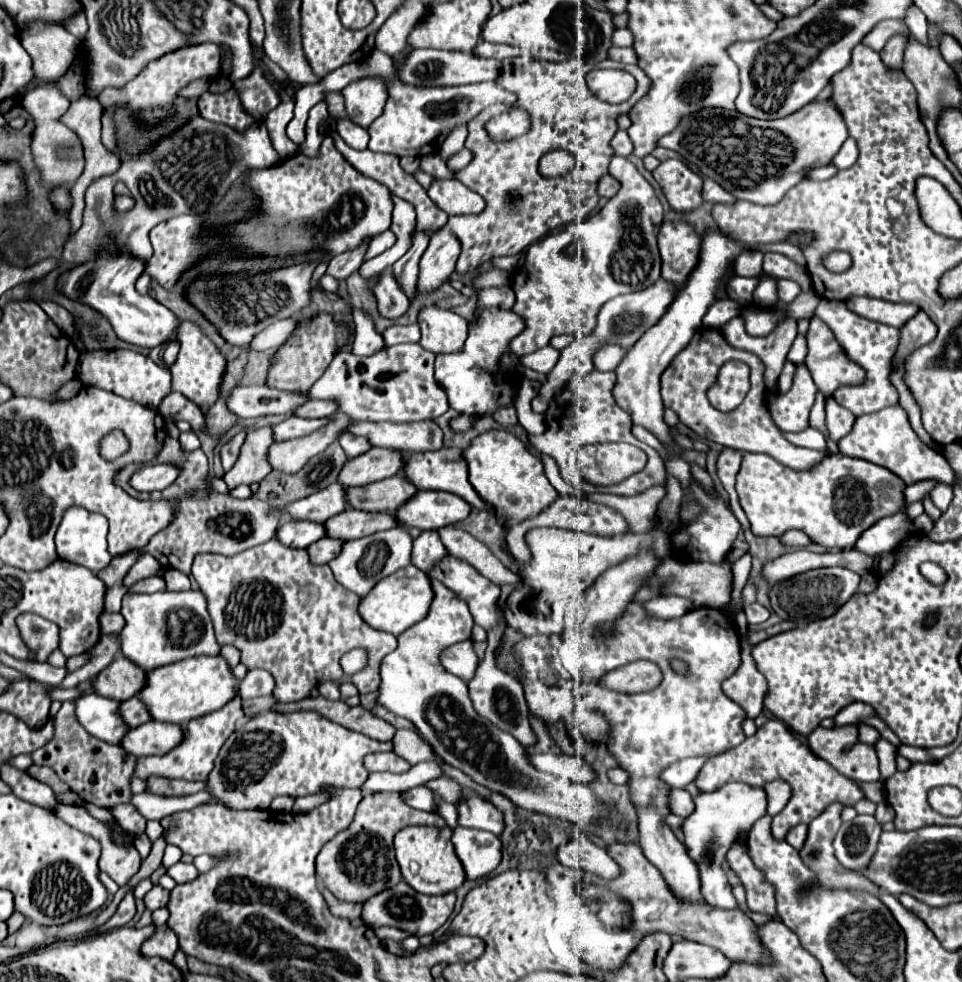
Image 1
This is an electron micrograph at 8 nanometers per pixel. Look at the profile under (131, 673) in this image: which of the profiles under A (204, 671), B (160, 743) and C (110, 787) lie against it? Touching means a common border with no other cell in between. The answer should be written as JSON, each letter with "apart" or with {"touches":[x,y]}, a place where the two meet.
{"A":{"touches":[144,684]},"B":"apart","C":"apart"}

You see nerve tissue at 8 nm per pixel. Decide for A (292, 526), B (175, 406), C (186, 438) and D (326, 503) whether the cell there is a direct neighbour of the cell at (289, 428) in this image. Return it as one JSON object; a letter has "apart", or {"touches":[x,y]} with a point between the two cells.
{"A":"apart","B":"apart","C":"apart","D":"apart"}

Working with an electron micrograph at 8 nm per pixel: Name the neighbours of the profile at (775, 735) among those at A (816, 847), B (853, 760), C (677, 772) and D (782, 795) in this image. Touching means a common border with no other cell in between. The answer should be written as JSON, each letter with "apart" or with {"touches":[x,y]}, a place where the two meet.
{"A":{"touches":[826,807]},"B":{"touches":[829,764]},"C":{"touches":[701,767]},"D":{"touches":[790,796]}}

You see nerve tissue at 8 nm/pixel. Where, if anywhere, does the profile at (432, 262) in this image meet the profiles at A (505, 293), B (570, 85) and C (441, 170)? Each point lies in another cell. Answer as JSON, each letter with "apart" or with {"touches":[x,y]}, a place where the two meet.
{"A":"apart","B":{"touches":[457,242]},"C":"apart"}

